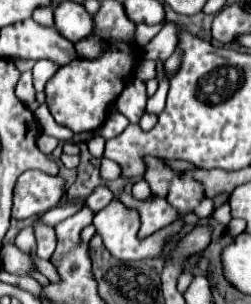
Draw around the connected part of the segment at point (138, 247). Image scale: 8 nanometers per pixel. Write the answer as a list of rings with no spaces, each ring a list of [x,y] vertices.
[[[112,201],[108,207],[104,207],[100,213],[94,215],[94,225],[96,225],[96,231],[102,235],[104,239],[104,245],[106,249],[120,261],[140,261],[140,259],[146,259],[146,257],[162,257],[164,255],[164,249],[168,247],[170,239],[174,239],[180,231],[180,221],[176,221],[174,225],[162,229],[162,231],[156,231],[154,235],[146,237],[146,239],[138,239],[138,229],[140,229],[140,219],[138,219],[138,211],[130,211],[128,207],[124,207],[120,201]]]

